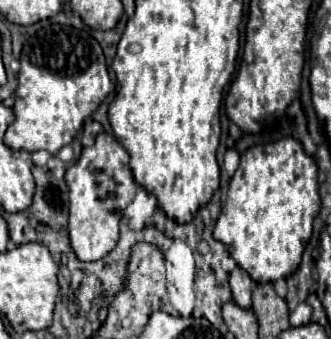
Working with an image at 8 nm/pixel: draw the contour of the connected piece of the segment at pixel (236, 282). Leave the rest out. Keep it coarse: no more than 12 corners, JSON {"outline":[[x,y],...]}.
{"outline":[[234,268],[230,288],[240,308],[252,308],[252,278]]}

